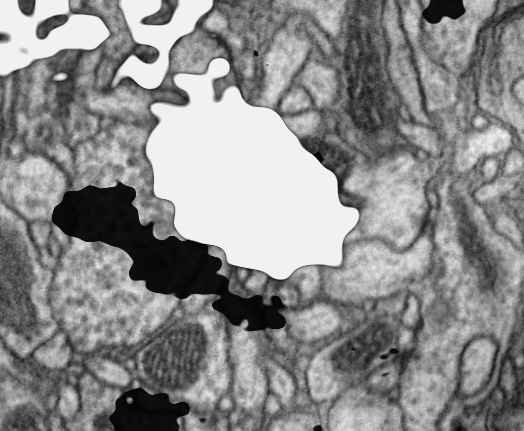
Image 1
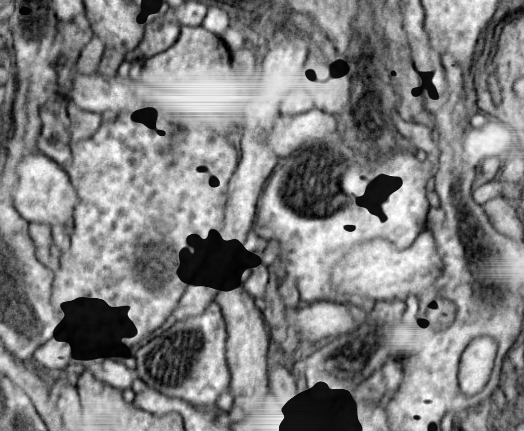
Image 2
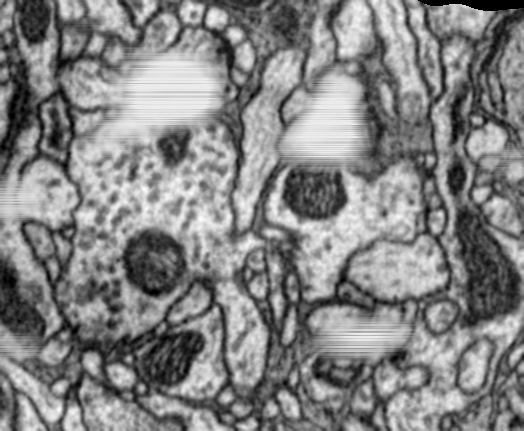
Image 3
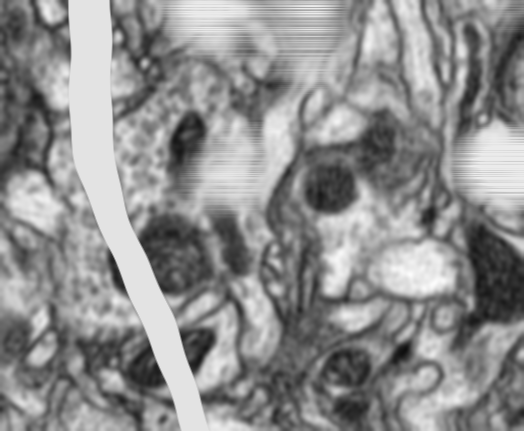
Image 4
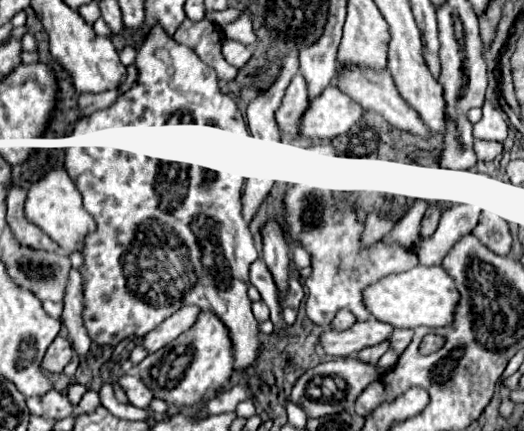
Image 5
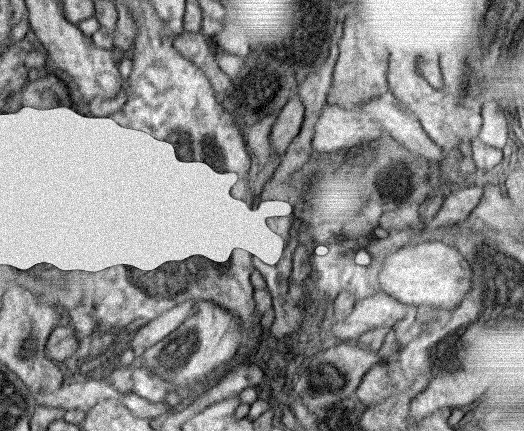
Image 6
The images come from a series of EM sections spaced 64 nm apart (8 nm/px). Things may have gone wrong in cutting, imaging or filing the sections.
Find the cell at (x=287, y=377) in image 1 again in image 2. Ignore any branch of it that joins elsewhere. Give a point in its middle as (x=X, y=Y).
(x=283, y=385)

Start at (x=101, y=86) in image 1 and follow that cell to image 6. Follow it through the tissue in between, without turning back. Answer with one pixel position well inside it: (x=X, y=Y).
(x=106, y=13)

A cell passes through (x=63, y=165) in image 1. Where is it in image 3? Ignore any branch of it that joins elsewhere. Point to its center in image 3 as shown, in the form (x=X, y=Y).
(x=57, y=129)

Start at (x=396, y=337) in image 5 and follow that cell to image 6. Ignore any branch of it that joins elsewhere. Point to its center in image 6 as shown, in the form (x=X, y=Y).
(x=407, y=329)

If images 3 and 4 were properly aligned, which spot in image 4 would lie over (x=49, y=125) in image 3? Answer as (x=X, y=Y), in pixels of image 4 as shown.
(x=26, y=131)

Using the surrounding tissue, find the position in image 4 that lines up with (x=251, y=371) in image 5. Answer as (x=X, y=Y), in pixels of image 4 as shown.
(x=268, y=355)

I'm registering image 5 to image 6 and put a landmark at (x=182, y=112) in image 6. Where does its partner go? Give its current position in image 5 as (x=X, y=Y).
(x=184, y=97)

